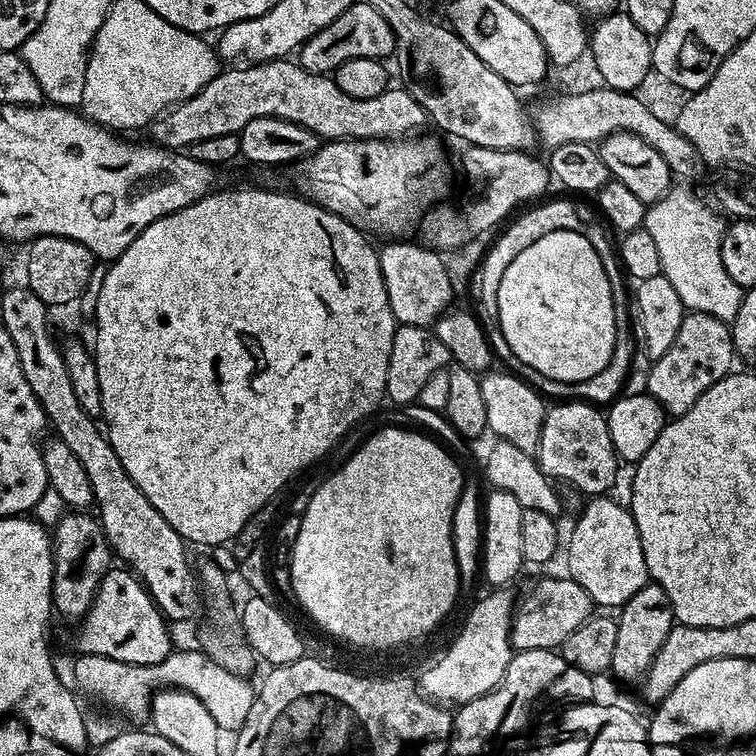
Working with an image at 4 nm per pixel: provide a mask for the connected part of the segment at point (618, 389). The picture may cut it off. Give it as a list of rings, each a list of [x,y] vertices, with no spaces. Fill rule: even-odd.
[[[600,228],[587,229],[586,235],[588,241],[594,246],[598,258],[602,258],[602,266],[606,270],[606,278],[610,278],[610,290],[614,298],[614,322],[616,323],[616,345],[614,346],[614,354],[610,358],[610,362],[598,374],[594,374],[594,378],[586,378],[577,384],[563,384],[557,380],[542,377],[533,370],[533,368],[525,368],[524,364],[514,355],[507,357],[507,367],[513,373],[522,373],[523,379],[527,380],[537,392],[543,394],[545,397],[555,398],[560,402],[583,402],[593,406],[608,406],[612,401],[617,399],[625,391],[624,379],[628,376],[628,371],[632,368],[632,355],[635,354],[636,348],[638,352],[638,344],[632,341],[632,332],[634,336],[634,312],[630,307],[630,284],[626,279],[626,273],[618,259],[617,249],[608,241],[608,236]],[[628,284],[629,288],[628,288]],[[624,388],[624,389],[623,389]]]

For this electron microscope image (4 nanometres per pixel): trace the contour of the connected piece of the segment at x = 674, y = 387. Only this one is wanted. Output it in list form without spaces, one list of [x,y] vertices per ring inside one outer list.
[[[689,311],[682,318],[682,326],[678,326],[674,346],[670,346],[670,350],[666,350],[666,354],[651,365],[647,395],[655,397],[671,417],[686,414],[686,410],[690,410],[690,406],[694,406],[694,402],[698,402],[698,398],[702,398],[702,394],[714,386],[714,382],[733,371],[732,356],[731,327],[710,313]]]

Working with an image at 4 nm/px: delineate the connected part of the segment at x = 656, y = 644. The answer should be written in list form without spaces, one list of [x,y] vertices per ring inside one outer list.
[[[655,582],[644,584],[642,590],[638,590],[638,594],[634,594],[634,598],[627,600],[624,607],[619,609],[618,642],[614,642],[611,675],[616,675],[620,680],[637,681],[643,677],[673,626],[672,603],[668,592]]]

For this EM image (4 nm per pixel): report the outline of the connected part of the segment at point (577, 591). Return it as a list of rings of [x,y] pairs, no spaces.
[[[570,578],[548,580],[528,601],[524,609],[515,613],[512,622],[512,643],[519,651],[538,650],[539,648],[559,649],[560,645],[594,616],[594,605],[590,594]]]

